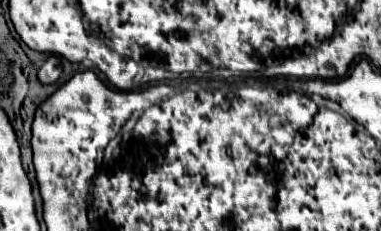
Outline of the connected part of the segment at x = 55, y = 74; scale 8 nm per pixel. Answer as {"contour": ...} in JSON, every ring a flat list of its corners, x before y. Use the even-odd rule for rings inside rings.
{"contour":[[48,57,48,61,38,69,38,81,42,85,48,85,48,83,54,83,58,77,60,77,62,69,60,69,60,61,56,57]]}

